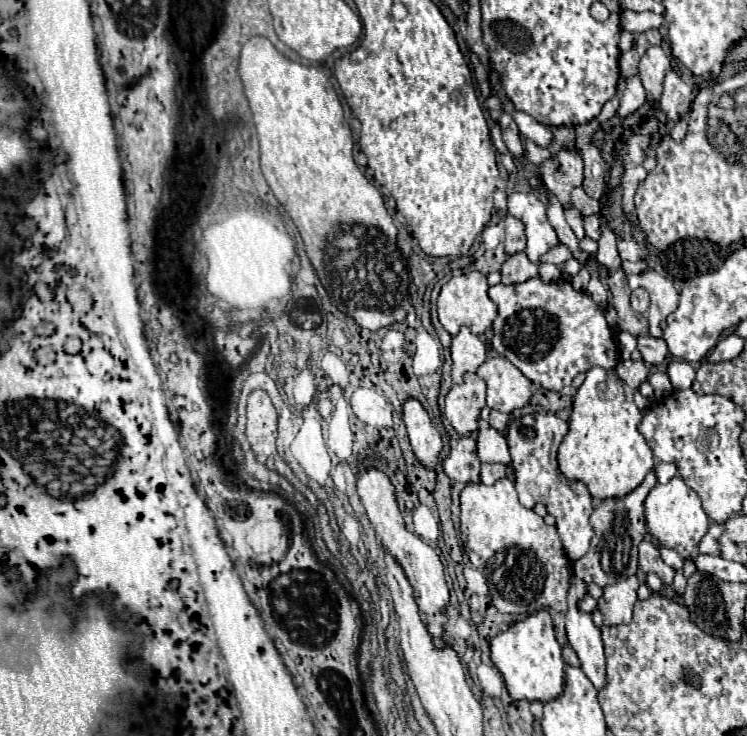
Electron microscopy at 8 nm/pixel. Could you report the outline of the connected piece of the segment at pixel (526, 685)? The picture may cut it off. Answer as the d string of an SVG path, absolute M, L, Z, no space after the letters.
M541 610L523 622L515 622L507 632L497 634L491 640L491 660L503 674L513 700L551 702L565 690L565 662L561 658L561 646L555 640L553 620L547 610Z

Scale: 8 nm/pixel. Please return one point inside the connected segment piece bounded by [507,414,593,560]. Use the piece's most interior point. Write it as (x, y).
(534, 440)

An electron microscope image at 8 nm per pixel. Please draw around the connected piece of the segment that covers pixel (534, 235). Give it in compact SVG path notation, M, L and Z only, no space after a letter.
M513 192L509 196L509 214L525 224L529 260L539 262L539 256L559 244L557 234L545 220L545 204L533 192Z

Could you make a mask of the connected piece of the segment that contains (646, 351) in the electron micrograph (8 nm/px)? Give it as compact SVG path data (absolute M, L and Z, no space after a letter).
M637 336L637 350L647 364L661 364L667 358L665 340L657 340L653 336Z

